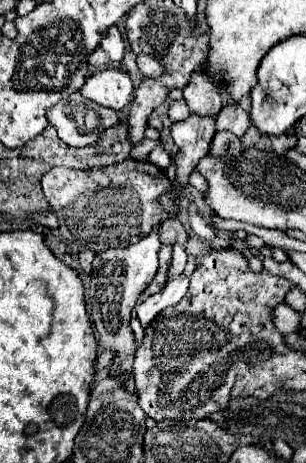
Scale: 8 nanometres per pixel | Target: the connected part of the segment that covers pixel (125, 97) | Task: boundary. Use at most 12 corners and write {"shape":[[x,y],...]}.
{"shape":[[121,69],[97,71],[81,87],[85,99],[115,111],[132,101]]}

